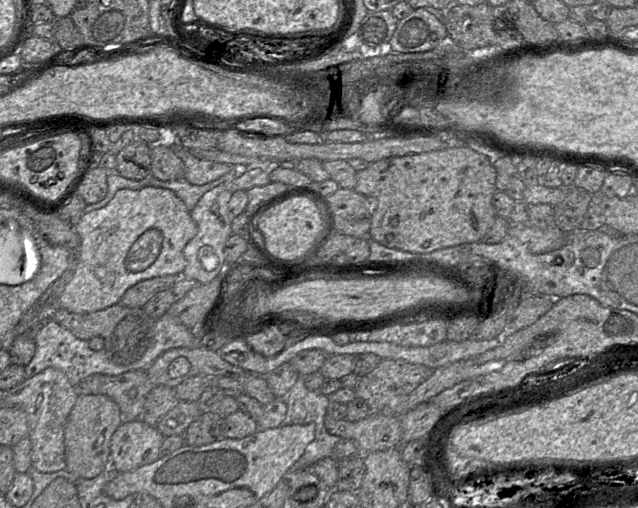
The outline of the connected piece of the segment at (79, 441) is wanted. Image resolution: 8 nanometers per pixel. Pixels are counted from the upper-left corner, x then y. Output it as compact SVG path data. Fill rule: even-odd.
M79 394L65 424L67 469L91 479L110 467L111 439L123 422L118 404L105 395Z

